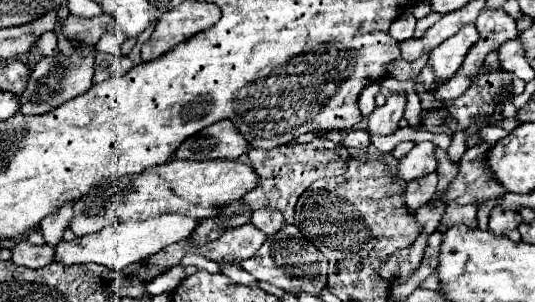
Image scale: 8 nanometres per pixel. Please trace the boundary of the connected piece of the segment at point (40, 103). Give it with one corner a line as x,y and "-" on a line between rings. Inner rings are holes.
82,48
80,54
74,52
70,58
42,58
34,72
30,74
28,88
20,96
20,112
22,114
46,114
58,108
60,104
84,94
92,86
92,74
94,74
94,50

